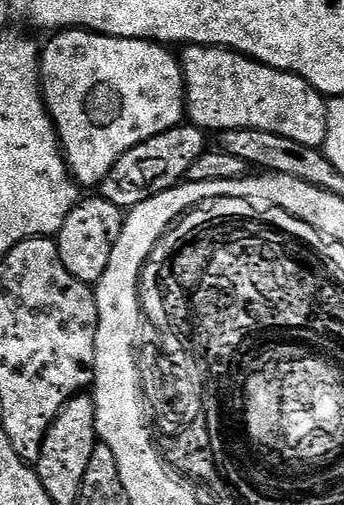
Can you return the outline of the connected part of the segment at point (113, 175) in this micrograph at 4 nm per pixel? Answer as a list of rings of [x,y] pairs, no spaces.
[[[182,123],[163,131],[163,135],[155,135],[155,139],[139,143],[139,147],[131,147],[131,151],[124,153],[101,181],[99,196],[107,199],[107,203],[115,203],[115,207],[122,211],[128,211],[160,192],[174,189],[188,178],[191,163],[207,151],[205,137],[206,130],[192,123]]]

